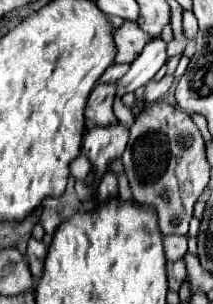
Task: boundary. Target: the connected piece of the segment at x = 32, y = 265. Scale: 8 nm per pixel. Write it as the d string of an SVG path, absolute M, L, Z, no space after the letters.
M31 239L29 245L27 245L27 261L29 261L29 269L31 269L31 275L33 275L35 283L39 281L39 277L43 273L45 255L47 255L47 247L41 241Z

